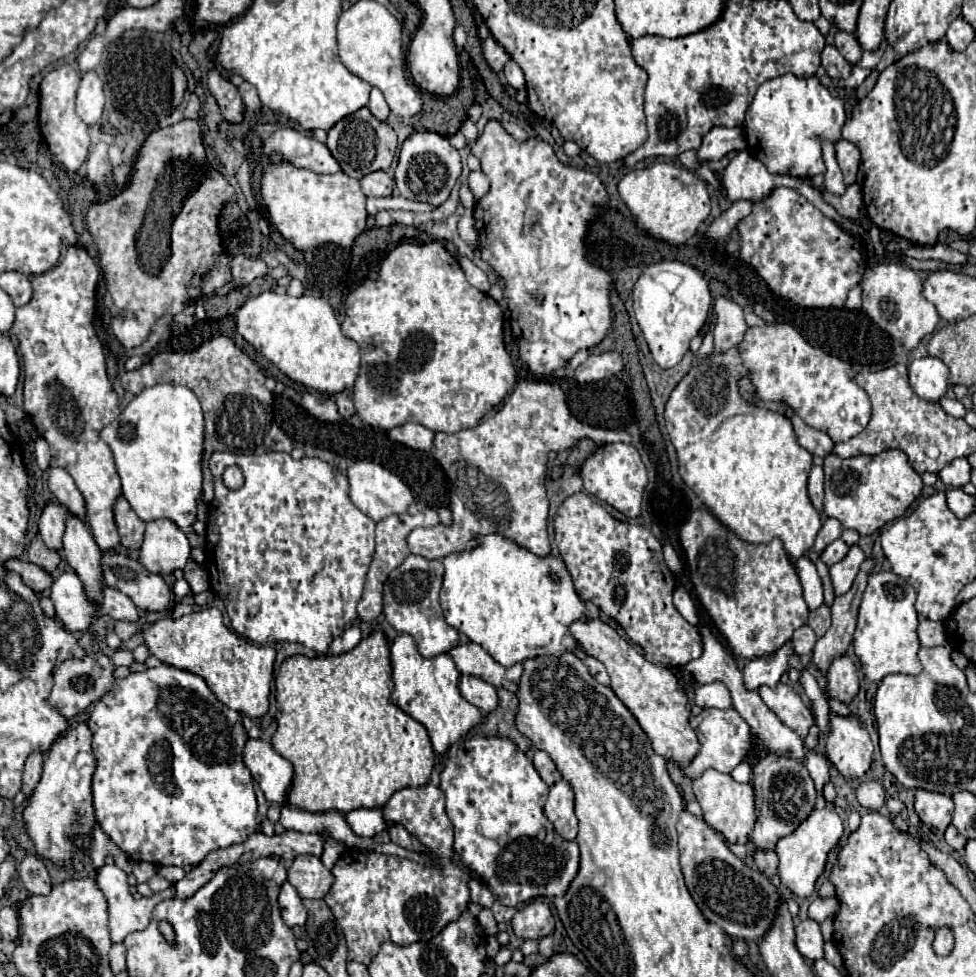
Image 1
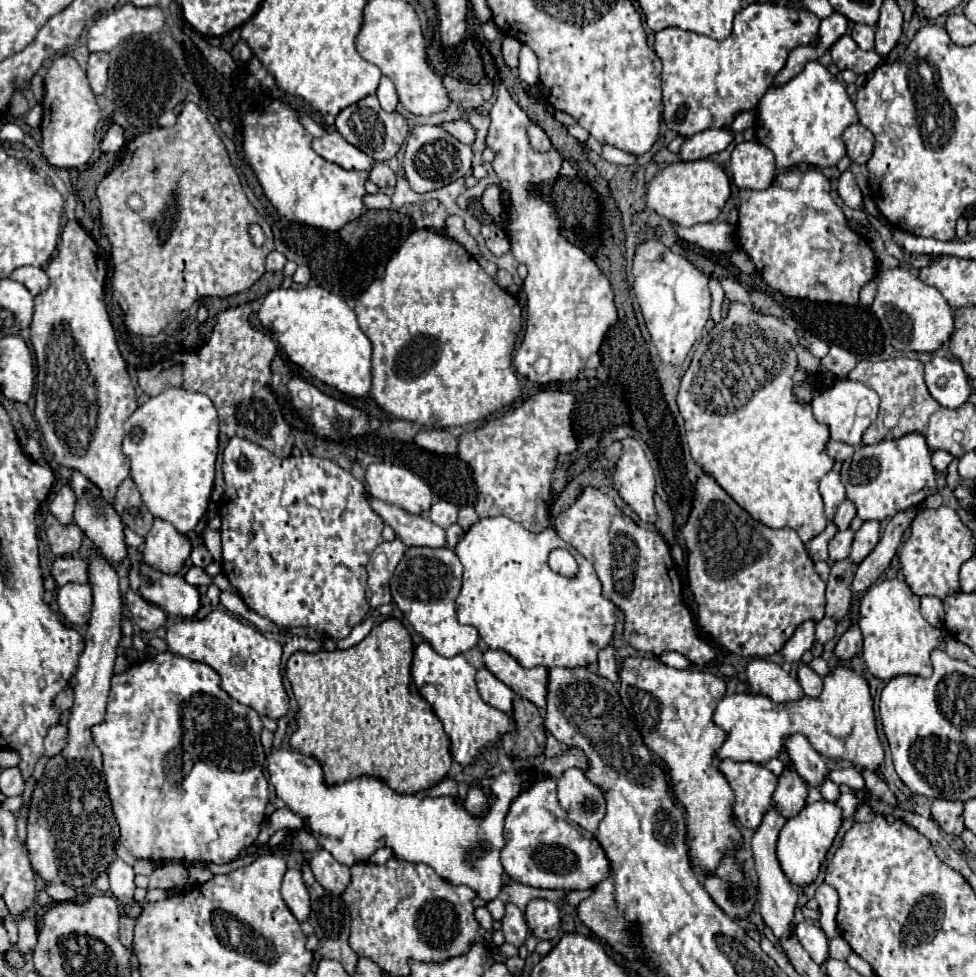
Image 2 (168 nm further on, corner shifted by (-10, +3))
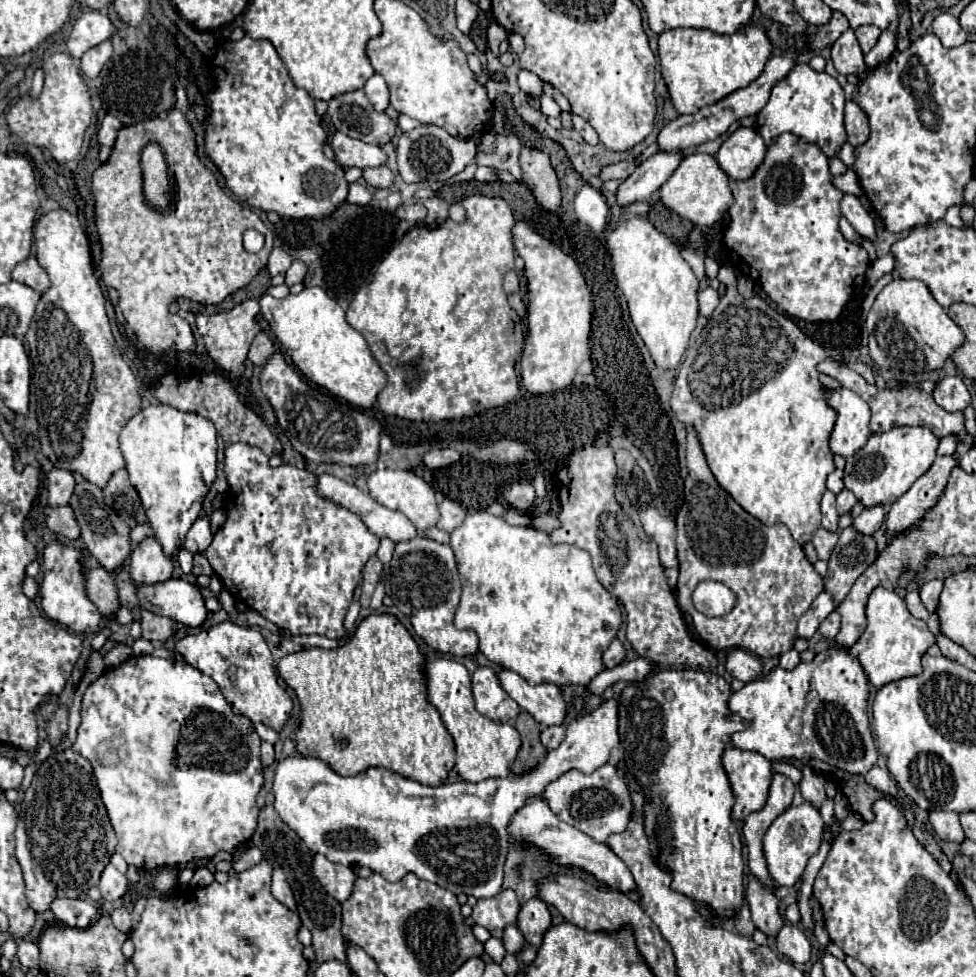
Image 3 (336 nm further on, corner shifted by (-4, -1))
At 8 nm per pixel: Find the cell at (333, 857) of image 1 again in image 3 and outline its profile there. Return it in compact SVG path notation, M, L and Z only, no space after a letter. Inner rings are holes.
M608 700L608 702L604 702L600 708L592 710L590 714L580 716L580 718L574 718L574 720L568 724L564 742L562 742L556 750L550 750L548 756L546 756L538 766L534 766L532 770L526 770L526 772L522 772L522 774L510 774L510 776L506 776L506 778L488 778L488 780L482 780L482 782L476 782L476 784L472 784L472 782L454 782L454 784L440 784L440 786L422 786L422 784L418 784L418 782L414 782L414 780L408 780L408 778L402 778L400 774L390 772L390 770L386 770L386 768L368 768L366 772L360 772L360 774L350 776L350 778L344 778L344 776L332 772L332 770L330 770L322 760L318 760L318 758L288 756L288 758L284 758L284 760L278 762L276 772L274 772L274 786L272 786L272 792L274 792L274 798L276 798L274 808L276 808L276 812L280 814L280 818L304 840L304 844L306 844L314 854L320 852L320 854L324 854L324 856L326 856L328 860L332 860L332 862L338 862L338 864L344 864L344 866L350 866L350 868L368 866L372 872L382 874L382 876L384 876L386 880L390 880L390 882L398 882L402 876L406 876L406 874L412 872L412 874L416 874L416 876L422 878L422 880L428 880L428 882L434 882L434 884L438 884L438 886L442 886L442 888L452 890L454 894L466 894L466 896L476 896L476 898L492 898L492 896L496 896L498 890L502 888L502 868L504 868L506 854L508 854L508 834L506 834L506 826L508 826L508 822L510 822L510 816L512 816L520 806L524 806L524 804L528 802L528 798L542 794L544 788L546 788L550 782L558 780L558 778L560 778L562 774L566 774L568 770L578 768L578 770L590 774L590 772L598 770L600 766L604 766L604 764L608 762L608 756L610 756L612 748L616 748L618 742L620 742L620 738L618 738L618 702L616 702L616 700ZM434 832L436 832L436 840L424 840L426 836L430 836L430 834L434 834Z

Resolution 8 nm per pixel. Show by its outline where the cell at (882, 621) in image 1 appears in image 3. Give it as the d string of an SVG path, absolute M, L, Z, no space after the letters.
M876 588L866 604L866 618L868 626L860 640L850 648L850 654L856 656L868 676L868 680L882 688L888 682L908 678L908 676L920 676L922 664L920 658L926 654L926 650L936 644L936 636L928 630L928 624L922 620L916 620L908 608L906 602L894 592L886 588Z

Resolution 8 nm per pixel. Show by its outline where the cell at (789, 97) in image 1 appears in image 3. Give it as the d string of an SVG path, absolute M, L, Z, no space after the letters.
M796 64L786 80L772 90L770 102L756 116L756 130L766 146L772 146L784 132L796 134L808 144L816 144L828 158L836 158L846 142L844 130L844 92L826 72L816 72L808 64Z

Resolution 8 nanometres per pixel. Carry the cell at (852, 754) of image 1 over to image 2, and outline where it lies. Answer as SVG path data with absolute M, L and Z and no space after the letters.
M834 666L822 676L822 692L816 698L802 696L796 702L776 704L764 694L740 692L720 700L714 722L726 730L728 738L718 750L718 758L730 758L736 762L768 762L784 750L786 738L802 734L812 748L826 758L842 758L858 768L876 770L884 760L884 748L876 732L876 720L872 710L872 696L864 676L856 674L848 666Z

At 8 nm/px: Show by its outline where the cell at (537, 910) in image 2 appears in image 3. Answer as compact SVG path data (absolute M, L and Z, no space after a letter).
M532 898L528 900L518 914L516 926L520 928L520 932L524 934L526 942L532 946L540 946L544 940L546 930L552 926L552 918L548 912L548 906L540 900L540 898Z

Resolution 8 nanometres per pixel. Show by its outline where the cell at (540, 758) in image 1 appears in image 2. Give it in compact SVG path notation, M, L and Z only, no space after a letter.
M548 734L548 742L546 742L546 756L560 756L562 752L566 752L566 744L560 744L552 734Z

